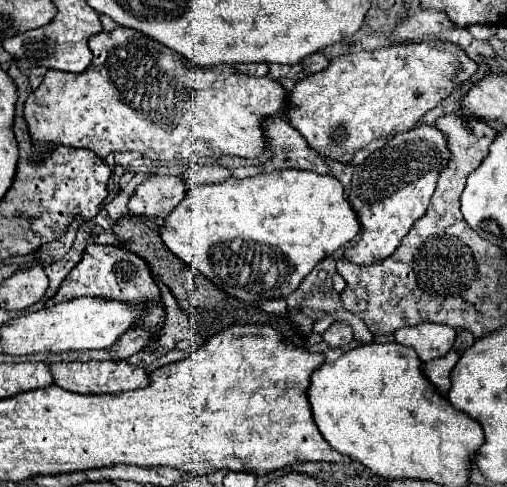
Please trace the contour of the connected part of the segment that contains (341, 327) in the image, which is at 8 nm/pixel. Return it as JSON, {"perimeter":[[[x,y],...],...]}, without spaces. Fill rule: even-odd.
{"perimeter":[[[334,322],[324,334],[322,334],[322,340],[330,346],[330,348],[342,348],[346,344],[352,342],[352,328],[344,322]]]}

